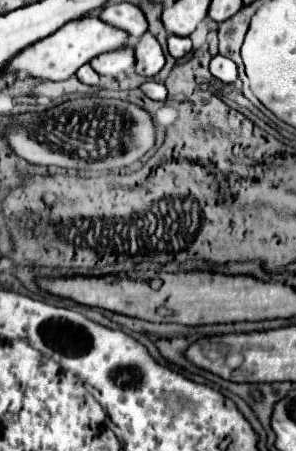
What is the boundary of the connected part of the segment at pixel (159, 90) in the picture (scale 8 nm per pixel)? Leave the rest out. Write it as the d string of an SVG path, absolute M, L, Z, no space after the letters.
M150 80L150 82L144 82L142 86L142 92L148 96L148 98L152 98L152 100L166 100L166 86L164 84L160 84L160 82L154 82L154 80Z

